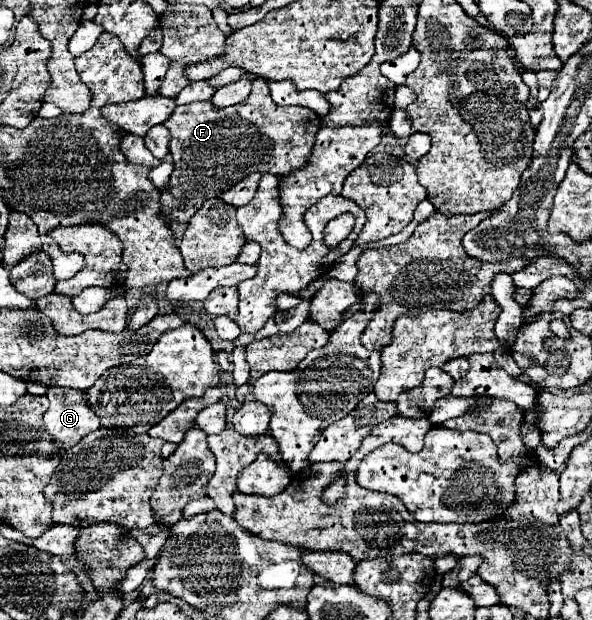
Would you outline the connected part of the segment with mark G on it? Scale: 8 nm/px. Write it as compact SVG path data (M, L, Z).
M48 388L46 396L50 400L50 408L44 414L44 426L62 450L72 448L86 434L102 428L100 418L88 406L84 392Z

